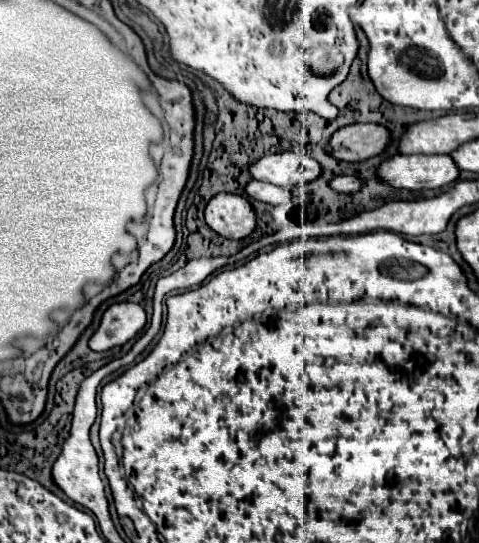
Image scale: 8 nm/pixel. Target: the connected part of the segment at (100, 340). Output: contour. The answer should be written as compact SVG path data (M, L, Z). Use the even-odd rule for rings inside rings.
M115 303L111 305L101 319L99 329L89 339L93 351L107 351L111 347L125 345L145 327L145 311L137 303Z

